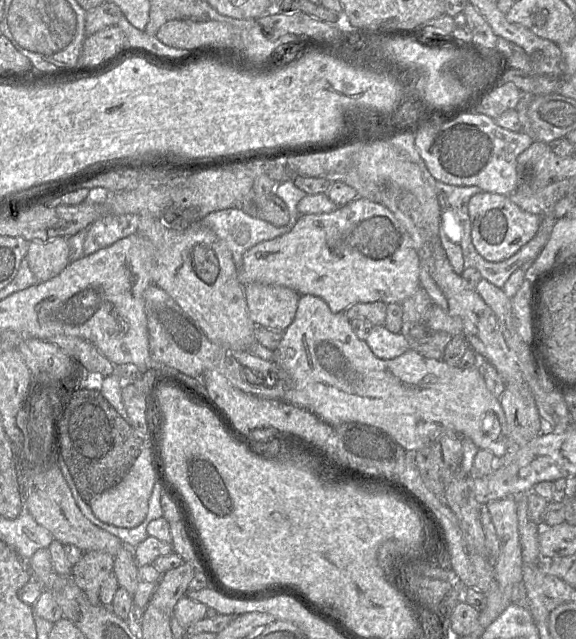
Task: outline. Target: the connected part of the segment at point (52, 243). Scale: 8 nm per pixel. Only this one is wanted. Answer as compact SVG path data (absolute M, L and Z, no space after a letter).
M68 237L28 243L26 260L38 282L57 276L69 264Z

